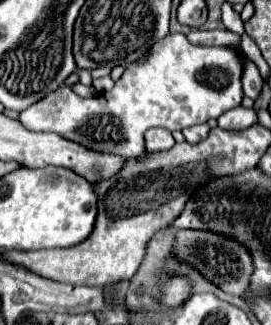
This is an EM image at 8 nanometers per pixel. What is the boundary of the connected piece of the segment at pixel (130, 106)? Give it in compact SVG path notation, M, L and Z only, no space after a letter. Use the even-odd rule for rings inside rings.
M169 33L165 39L153 43L148 53L151 59L127 65L111 91L81 99L63 85L21 111L19 121L31 131L57 133L95 151L137 157L145 151L143 133L147 129L185 129L217 119L221 113L241 105L241 75L247 57L239 49L225 45L199 47L189 43L183 33Z

